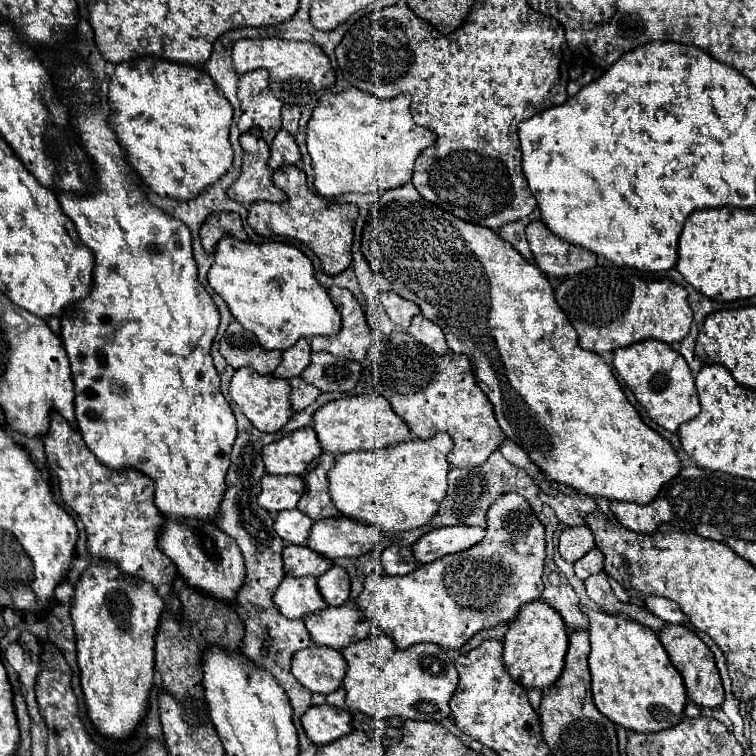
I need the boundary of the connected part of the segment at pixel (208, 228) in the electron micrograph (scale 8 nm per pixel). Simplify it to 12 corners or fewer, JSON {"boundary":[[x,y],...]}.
{"boundary":[[218,213],[200,227],[200,243],[214,253],[222,237],[246,241],[238,213]]}

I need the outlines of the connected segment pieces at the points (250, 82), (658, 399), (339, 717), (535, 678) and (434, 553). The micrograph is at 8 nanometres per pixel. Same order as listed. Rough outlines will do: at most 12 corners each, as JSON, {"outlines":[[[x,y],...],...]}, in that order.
{"outlines":[[[268,71],[238,81],[240,133],[260,127],[264,141],[282,127],[282,101]],[[670,345],[614,351],[618,375],[664,429],[700,413],[694,377]],[[324,703],[302,715],[314,745],[352,731],[348,711]],[[544,601],[526,603],[502,661],[524,689],[552,687],[568,633]],[[444,527],[412,545],[418,563],[466,551],[482,527]]]}

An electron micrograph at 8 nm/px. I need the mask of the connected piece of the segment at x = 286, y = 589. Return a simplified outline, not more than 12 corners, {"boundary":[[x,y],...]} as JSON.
{"boundary":[[286,577],[274,605],[286,619],[328,607],[314,577]]}

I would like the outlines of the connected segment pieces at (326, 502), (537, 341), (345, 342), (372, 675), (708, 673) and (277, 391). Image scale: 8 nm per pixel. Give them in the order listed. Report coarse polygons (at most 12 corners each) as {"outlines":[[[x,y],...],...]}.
{"outlines":[[[334,455],[310,463],[298,503],[312,521],[336,517],[328,493],[328,469]],[[412,183],[362,253],[546,479],[682,471],[536,265]],[[348,289],[328,295],[342,315],[334,337],[312,351],[360,361],[372,343],[368,319]],[[378,633],[342,651],[346,705],[374,720],[442,721],[446,651]],[[636,603],[620,611],[652,629],[700,707],[724,703],[712,651],[696,633]],[[250,367],[234,373],[230,397],[262,433],[290,415],[290,385]]]}

